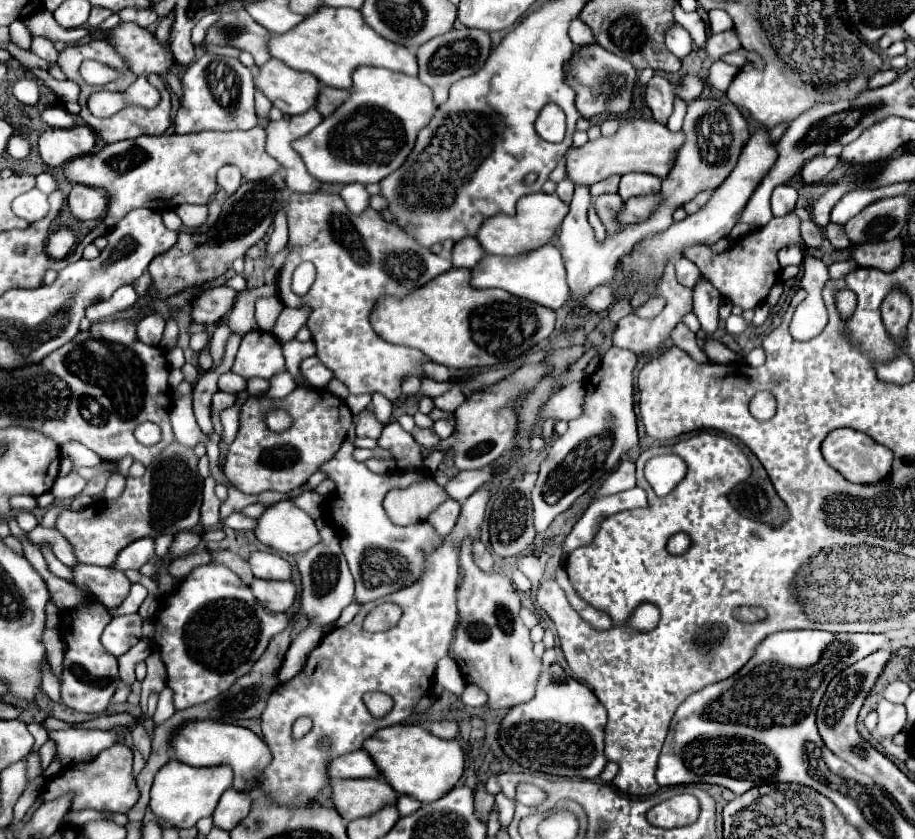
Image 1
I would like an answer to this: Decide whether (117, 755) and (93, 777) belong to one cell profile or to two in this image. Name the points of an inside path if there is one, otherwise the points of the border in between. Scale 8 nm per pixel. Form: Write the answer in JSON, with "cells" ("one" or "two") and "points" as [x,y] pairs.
{"cells":"one","points":[[102,762]]}

